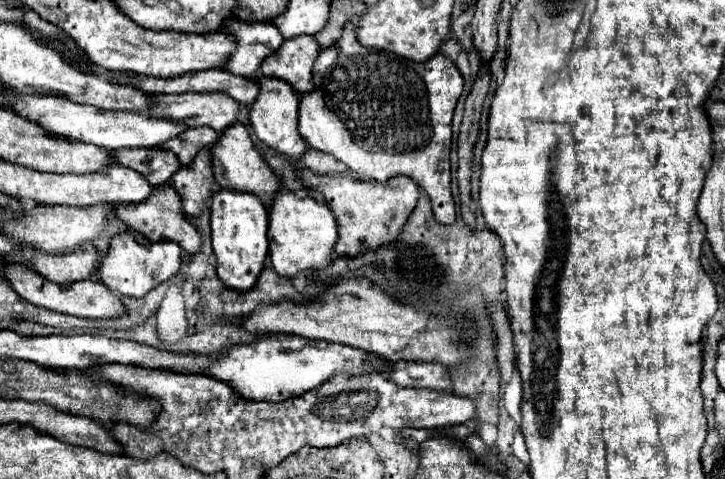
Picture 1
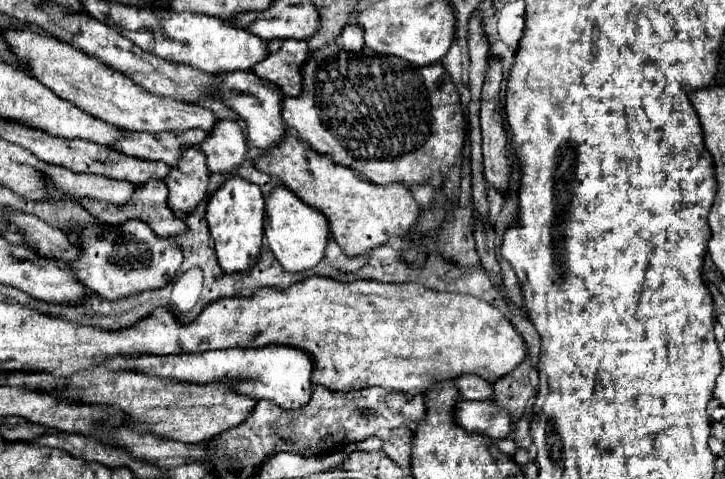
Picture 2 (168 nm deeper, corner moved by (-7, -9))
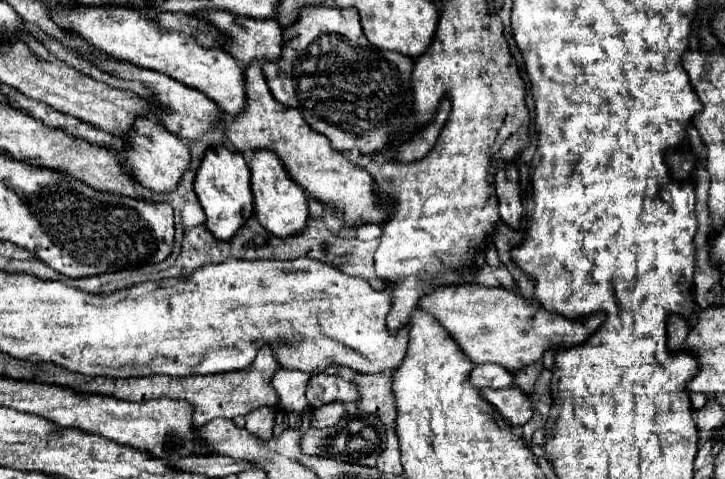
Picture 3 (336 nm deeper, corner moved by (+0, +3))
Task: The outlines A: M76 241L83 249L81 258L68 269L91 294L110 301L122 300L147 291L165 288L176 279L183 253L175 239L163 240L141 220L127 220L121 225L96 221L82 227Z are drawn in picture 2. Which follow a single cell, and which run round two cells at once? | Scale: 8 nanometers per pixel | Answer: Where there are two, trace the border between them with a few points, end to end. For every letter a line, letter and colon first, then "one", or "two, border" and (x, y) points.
A: one

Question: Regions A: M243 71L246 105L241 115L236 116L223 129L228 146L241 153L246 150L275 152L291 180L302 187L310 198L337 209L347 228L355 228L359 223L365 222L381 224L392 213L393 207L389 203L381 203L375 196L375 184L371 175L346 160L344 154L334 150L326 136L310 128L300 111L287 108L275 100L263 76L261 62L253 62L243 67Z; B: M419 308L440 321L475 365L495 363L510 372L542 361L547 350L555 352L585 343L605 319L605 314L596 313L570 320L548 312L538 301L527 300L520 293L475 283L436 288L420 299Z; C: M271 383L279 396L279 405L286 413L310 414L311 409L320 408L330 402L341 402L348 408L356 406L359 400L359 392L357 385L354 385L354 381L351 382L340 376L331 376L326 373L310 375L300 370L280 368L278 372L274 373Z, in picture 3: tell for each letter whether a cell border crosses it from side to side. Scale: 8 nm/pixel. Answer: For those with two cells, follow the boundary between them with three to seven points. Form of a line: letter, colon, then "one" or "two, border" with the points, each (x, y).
A: one
B: one
C: two, border (311, 375), (304, 391), (307, 403), (311, 408)

